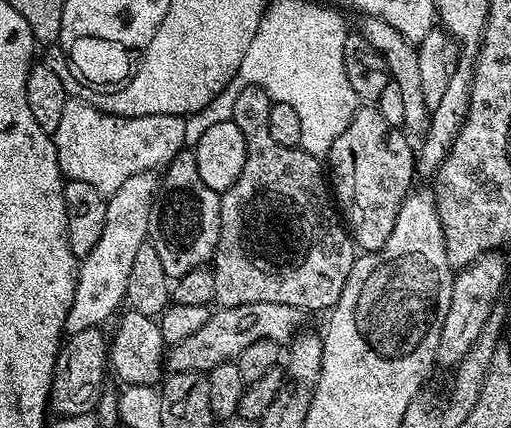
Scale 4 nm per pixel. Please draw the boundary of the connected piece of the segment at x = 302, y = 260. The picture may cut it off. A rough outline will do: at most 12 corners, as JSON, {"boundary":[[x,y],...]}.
{"boundary":[[269,137],[247,140],[219,197],[220,308],[334,308],[357,248],[324,164]]}

